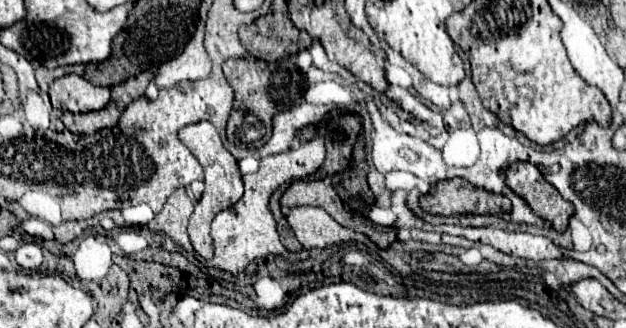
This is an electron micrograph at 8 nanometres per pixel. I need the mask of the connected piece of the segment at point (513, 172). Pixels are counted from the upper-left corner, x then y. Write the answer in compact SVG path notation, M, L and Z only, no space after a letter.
M522 161L512 163L506 171L506 185L530 205L534 215L550 221L558 233L566 231L574 207L542 177L536 165Z

